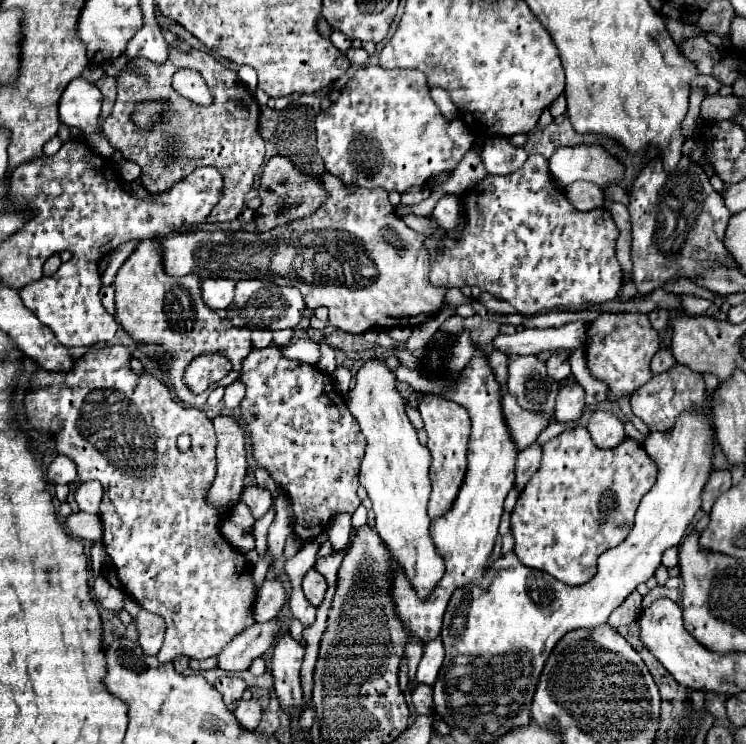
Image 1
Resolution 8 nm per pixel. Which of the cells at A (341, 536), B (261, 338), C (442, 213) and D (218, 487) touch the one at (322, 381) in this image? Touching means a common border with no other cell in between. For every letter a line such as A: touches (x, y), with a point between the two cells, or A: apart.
A: touches (334, 517)
B: touches (261, 347)
C: apart
D: touches (245, 431)

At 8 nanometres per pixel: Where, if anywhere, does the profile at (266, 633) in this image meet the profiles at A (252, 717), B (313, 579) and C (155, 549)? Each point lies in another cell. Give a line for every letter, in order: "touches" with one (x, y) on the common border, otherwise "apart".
A: apart
B: apart
C: touches (234, 637)

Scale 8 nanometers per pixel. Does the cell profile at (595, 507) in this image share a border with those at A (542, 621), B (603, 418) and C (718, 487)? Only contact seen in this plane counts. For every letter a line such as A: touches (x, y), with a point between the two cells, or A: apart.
A: touches (609, 548)
B: touches (598, 445)
C: apart

